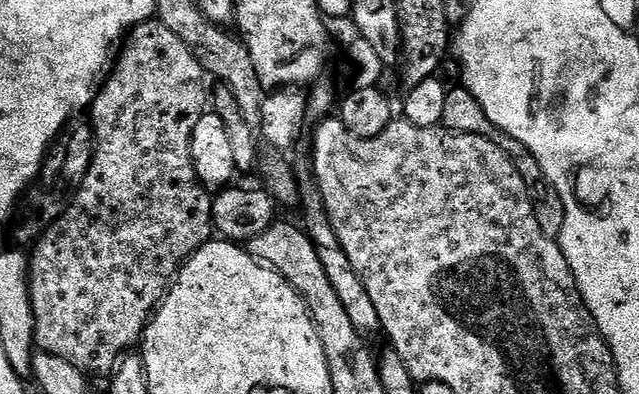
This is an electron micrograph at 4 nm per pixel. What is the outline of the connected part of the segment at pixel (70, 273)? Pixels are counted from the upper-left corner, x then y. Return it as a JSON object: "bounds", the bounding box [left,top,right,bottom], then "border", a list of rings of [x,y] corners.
{"bounds":[28,21,213,377],"border":[[[149,21],[132,28],[115,56],[114,70],[105,78],[90,108],[90,116],[92,115],[90,126],[95,132],[96,140],[89,172],[78,186],[79,190],[75,192],[77,195],[70,199],[62,214],[48,226],[48,230],[41,234],[38,242],[31,248],[28,264],[28,288],[34,313],[36,347],[54,357],[62,357],[62,361],[70,361],[70,365],[74,365],[89,376],[95,377],[95,375],[104,374],[107,376],[115,371],[117,363],[135,348],[132,346],[135,343],[137,346],[143,340],[144,330],[148,327],[149,319],[160,306],[164,296],[168,294],[168,288],[172,286],[180,268],[198,248],[203,247],[213,238],[213,196],[210,194],[209,188],[205,187],[200,178],[196,176],[192,160],[194,125],[198,125],[198,121],[210,107],[210,90],[208,91],[207,82],[209,83],[209,80],[206,78],[204,66],[198,61],[198,57],[194,57],[194,53],[190,53],[190,49],[186,49],[186,45],[181,39],[173,31],[166,29],[166,25],[162,25],[158,21]]]}

